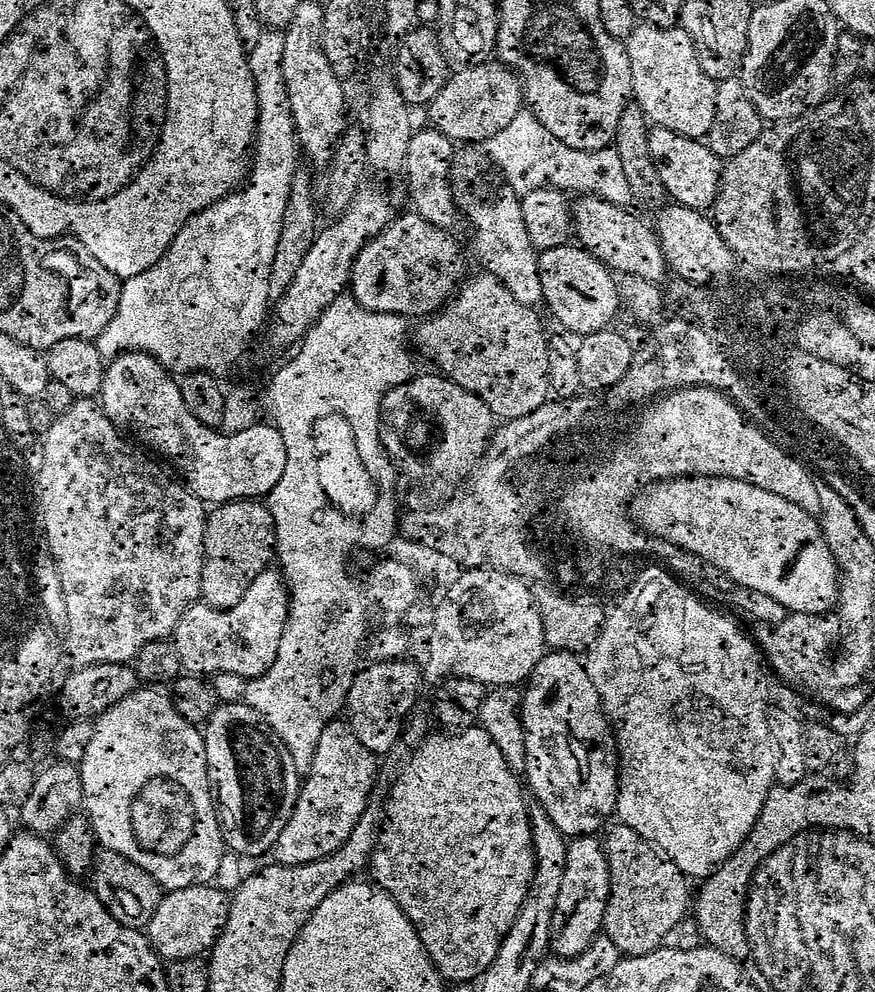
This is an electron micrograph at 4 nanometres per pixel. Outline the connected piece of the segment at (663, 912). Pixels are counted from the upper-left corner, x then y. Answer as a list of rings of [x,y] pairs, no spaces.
[[[616,822],[612,829],[607,829],[608,837],[603,837],[604,853],[610,874],[610,890],[604,911],[604,926],[602,932],[609,936],[624,956],[641,956],[661,947],[664,937],[674,928],[675,924],[685,919],[690,908],[690,892],[688,896],[689,877],[674,866],[667,856],[657,852],[656,847],[638,830],[630,830],[630,826]]]

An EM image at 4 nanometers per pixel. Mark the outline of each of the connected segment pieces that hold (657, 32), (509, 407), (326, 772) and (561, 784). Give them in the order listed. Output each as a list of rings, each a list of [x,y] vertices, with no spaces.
[[[640,22],[627,38],[626,51],[632,79],[631,99],[634,101],[635,107],[644,111],[649,125],[677,132],[680,136],[688,136],[692,140],[707,137],[710,122],[714,122],[717,81],[711,80],[706,74],[706,70],[702,70],[690,34],[686,34],[684,29],[679,26],[659,28],[653,24]]]
[[[485,270],[480,274],[481,276],[469,275],[447,307],[419,321],[420,329],[416,332],[416,340],[436,359],[437,366],[441,368],[437,369],[447,379],[482,398],[493,417],[507,421],[530,414],[549,399],[550,373],[546,358],[548,336],[540,325],[539,318],[535,316],[536,312],[519,303],[498,277]]]
[[[337,718],[327,724],[318,737],[318,746],[314,750],[312,763],[306,769],[294,810],[286,826],[282,826],[282,834],[278,834],[274,842],[270,853],[271,859],[277,864],[309,864],[337,852],[346,842],[346,838],[350,838],[350,830],[354,830],[358,818],[368,805],[369,796],[373,795],[372,783],[376,780],[376,760],[374,753],[366,750],[362,742],[358,742],[347,719]]]
[[[549,651],[546,658],[527,677],[528,689],[523,689],[522,692],[526,742],[526,766],[523,775],[532,779],[535,803],[544,807],[554,826],[558,826],[558,830],[568,838],[596,834],[601,831],[600,827],[605,827],[604,819],[608,815],[611,817],[616,807],[618,783],[616,737],[610,734],[608,717],[604,714],[594,682],[588,677],[587,667],[575,659],[578,660],[570,652]]]

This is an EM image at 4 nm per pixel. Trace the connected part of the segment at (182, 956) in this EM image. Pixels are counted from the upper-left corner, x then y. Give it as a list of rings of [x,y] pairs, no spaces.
[[[211,883],[191,884],[165,891],[158,902],[158,910],[154,910],[146,926],[148,941],[161,961],[190,960],[207,953],[224,929],[229,899],[229,893]]]

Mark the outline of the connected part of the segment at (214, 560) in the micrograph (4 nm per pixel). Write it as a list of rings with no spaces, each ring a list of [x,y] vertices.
[[[259,499],[217,503],[204,517],[204,557],[200,600],[211,608],[234,606],[246,594],[250,582],[273,563],[276,551],[276,523],[267,503]]]

